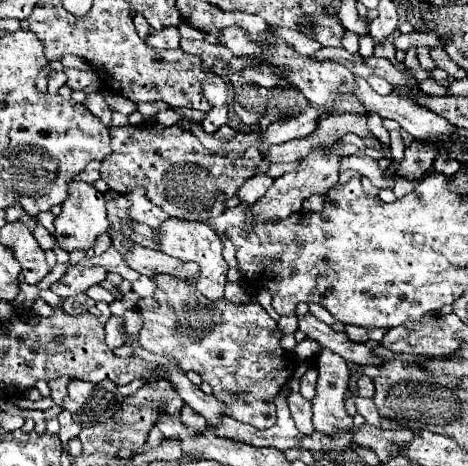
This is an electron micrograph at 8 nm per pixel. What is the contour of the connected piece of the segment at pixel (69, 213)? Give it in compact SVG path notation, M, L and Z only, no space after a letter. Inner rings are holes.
M83 181L69 183L69 197L61 207L63 207L61 215L55 219L55 239L63 251L67 253L89 251L95 245L97 237L107 233L109 221L105 211L105 199L103 199L103 193L99 193L93 185Z

